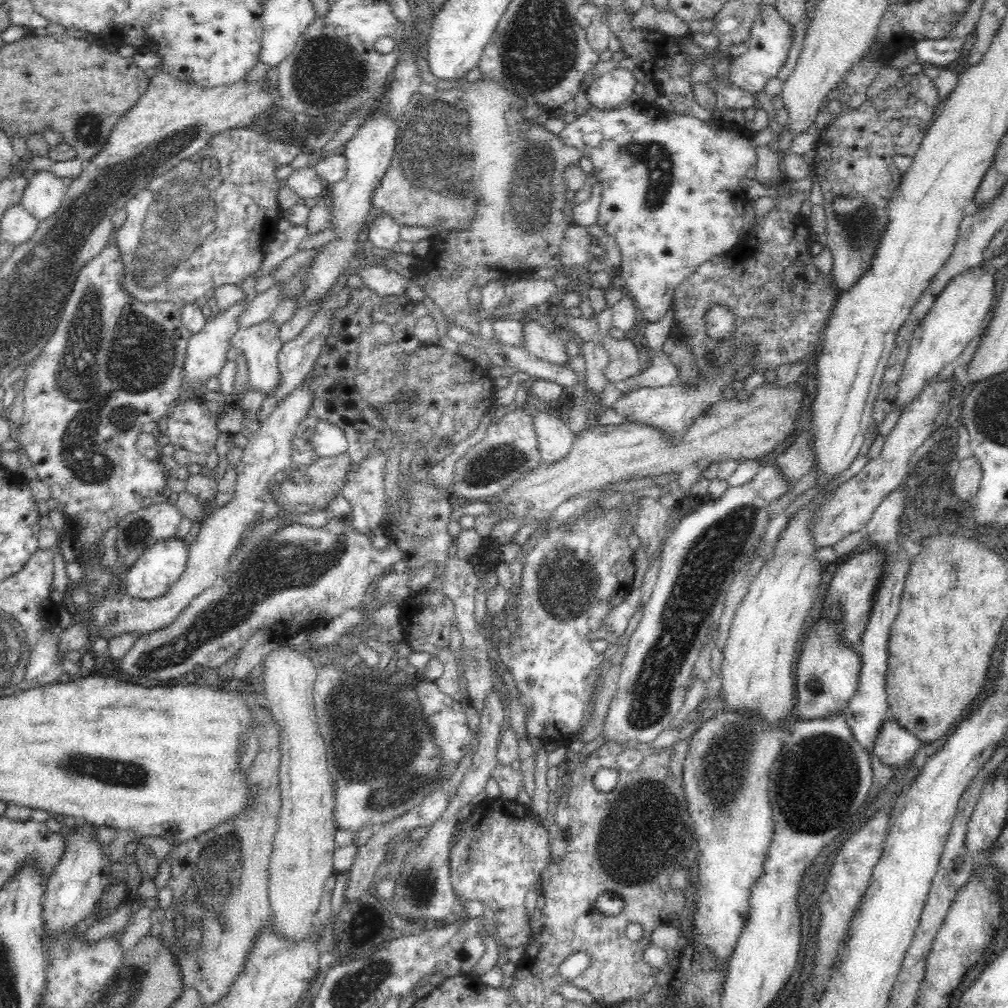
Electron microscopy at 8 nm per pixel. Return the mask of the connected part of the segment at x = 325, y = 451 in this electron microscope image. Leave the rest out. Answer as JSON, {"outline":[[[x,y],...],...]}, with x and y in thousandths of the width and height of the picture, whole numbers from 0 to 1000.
{"outline":[[[321,417],[314,419],[308,435],[308,441],[314,454],[337,452],[337,450],[343,450],[345,445],[341,428]]]}

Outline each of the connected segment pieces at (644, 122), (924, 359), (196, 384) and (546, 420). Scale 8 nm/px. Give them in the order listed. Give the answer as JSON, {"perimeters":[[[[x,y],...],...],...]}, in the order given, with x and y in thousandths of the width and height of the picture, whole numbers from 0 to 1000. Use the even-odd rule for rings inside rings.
{"perimeters":[[[[636,99],[634,102],[622,106],[607,109],[595,109],[587,106],[577,115],[560,126],[555,136],[565,146],[572,147],[579,155],[583,155],[589,164],[589,173],[597,184],[597,200],[594,206],[592,221],[598,230],[605,232],[611,240],[612,246],[616,249],[615,265],[612,266],[613,273],[617,274],[620,283],[619,289],[625,294],[631,306],[637,309],[636,319],[649,320],[659,315],[665,307],[667,290],[679,280],[691,266],[702,260],[712,252],[718,252],[730,245],[733,240],[733,233],[737,227],[740,194],[734,187],[734,179],[740,176],[742,169],[749,167],[751,161],[751,143],[746,138],[746,133],[738,126],[722,121],[714,117],[703,117],[701,120],[687,115],[672,114],[669,110],[660,110],[655,106],[648,105],[644,100]]],[[[972,265],[947,274],[931,293],[921,313],[915,317],[903,337],[901,353],[897,357],[895,371],[889,379],[889,395],[885,402],[894,409],[923,381],[932,369],[954,352],[960,339],[970,331],[972,321],[984,302],[986,269]]],[[[244,293],[242,295],[242,297],[230,302],[230,304],[226,304],[222,309],[211,312],[203,319],[198,329],[189,331],[187,343],[185,343],[185,357],[183,357],[183,365],[181,365],[181,379],[179,379],[179,387],[177,387],[174,401],[193,393],[198,394],[200,389],[202,389],[204,377],[210,373],[215,374],[220,365],[222,365],[224,358],[226,358],[224,350],[231,343],[229,335],[238,326],[236,315],[238,315],[238,312],[244,306],[248,306],[248,301],[250,300],[244,298]]],[[[533,401],[533,410],[528,414],[528,424],[533,433],[537,458],[552,458],[565,448],[570,431],[563,420],[544,410],[541,403]]]]}

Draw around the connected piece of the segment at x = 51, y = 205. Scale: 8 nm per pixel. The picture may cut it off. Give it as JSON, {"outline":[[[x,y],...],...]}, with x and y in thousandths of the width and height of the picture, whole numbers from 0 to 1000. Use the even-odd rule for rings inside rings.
{"outline":[[[51,170],[32,171],[21,202],[37,219],[49,216],[62,201],[64,187],[62,178]]]}

